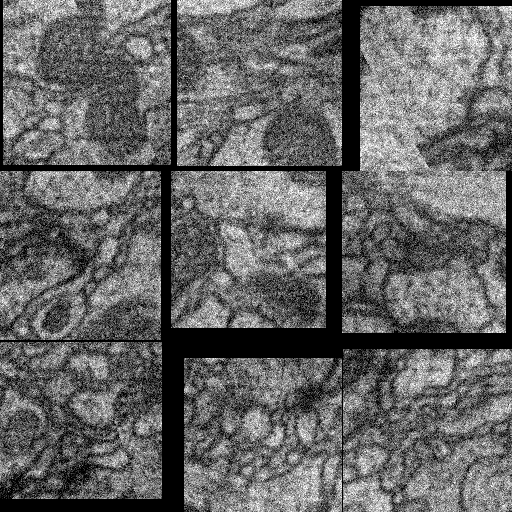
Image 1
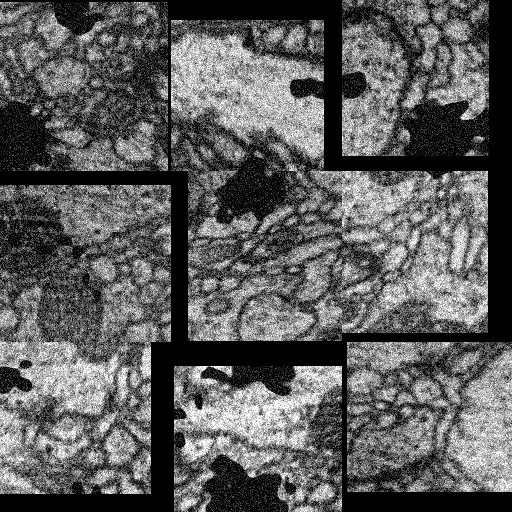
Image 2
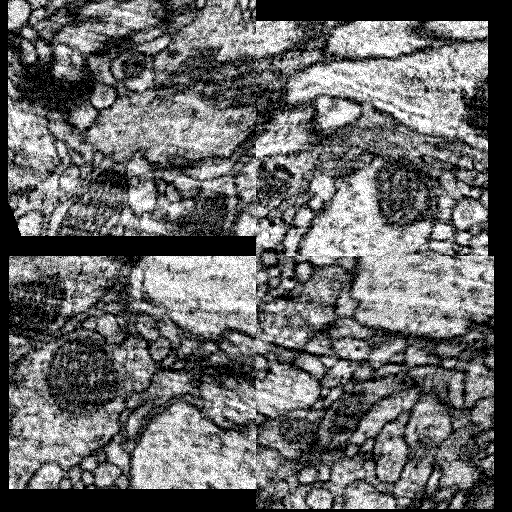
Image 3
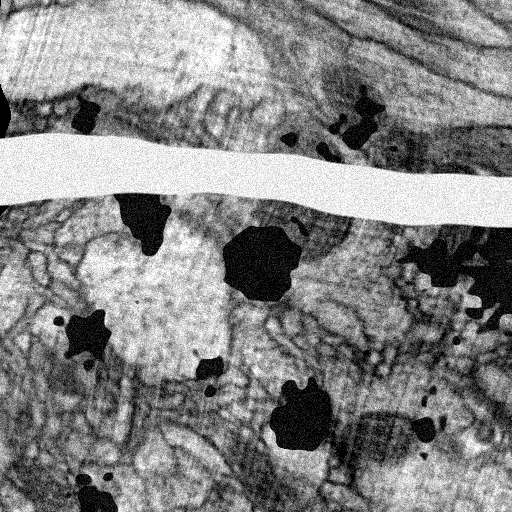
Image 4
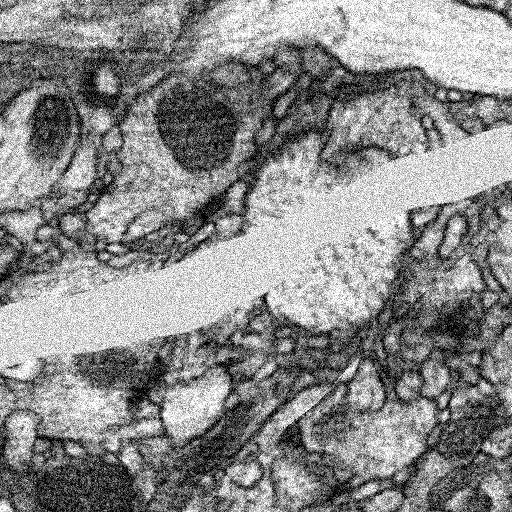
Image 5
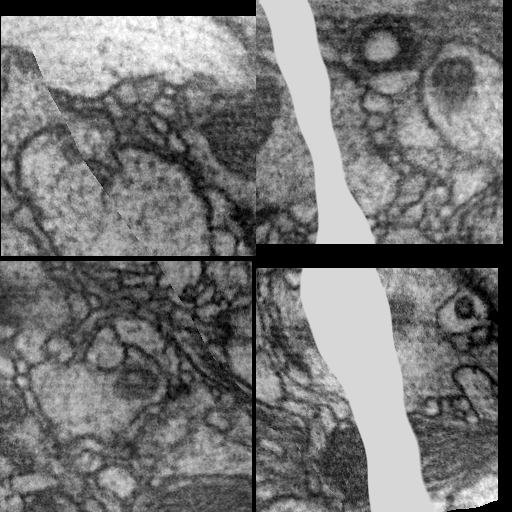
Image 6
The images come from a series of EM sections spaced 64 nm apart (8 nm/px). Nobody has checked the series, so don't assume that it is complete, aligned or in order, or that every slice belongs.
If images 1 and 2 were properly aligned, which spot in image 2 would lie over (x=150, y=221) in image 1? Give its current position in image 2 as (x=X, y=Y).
(x=436, y=223)

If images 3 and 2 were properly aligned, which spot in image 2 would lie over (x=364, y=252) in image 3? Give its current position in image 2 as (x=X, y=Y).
(x=356, y=209)

